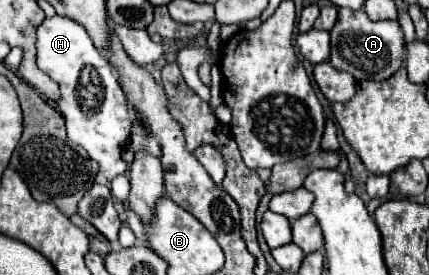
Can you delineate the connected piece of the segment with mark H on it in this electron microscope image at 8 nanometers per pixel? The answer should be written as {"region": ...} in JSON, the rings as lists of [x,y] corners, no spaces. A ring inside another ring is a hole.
{"region":[[[65,16],[45,18],[37,28],[37,66],[49,78],[53,78],[61,88],[61,98],[55,104],[57,104],[57,110],[65,118],[67,136],[75,144],[81,144],[81,148],[89,154],[89,158],[99,164],[99,174],[105,180],[111,180],[117,174],[123,174],[127,166],[125,166],[125,162],[121,158],[121,152],[127,146],[127,140],[129,140],[129,134],[131,134],[127,100],[125,100],[123,90],[119,88],[117,78],[111,74],[111,66],[109,66],[107,58],[93,46],[93,42],[91,42],[89,34],[85,32],[85,28],[81,24],[65,18]]]}

